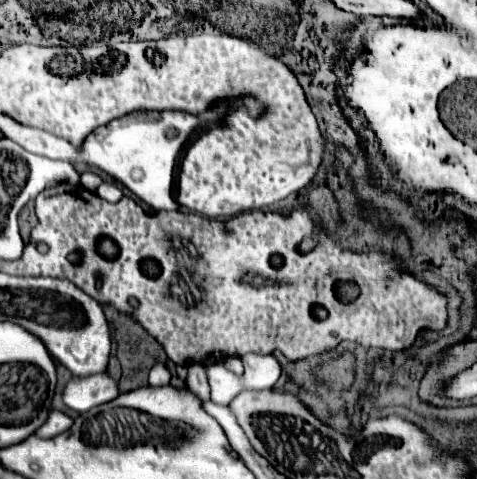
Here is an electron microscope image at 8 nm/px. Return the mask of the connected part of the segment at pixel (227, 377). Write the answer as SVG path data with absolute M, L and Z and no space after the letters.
M208 365L206 375L212 389L212 401L218 405L228 405L242 391L238 375L230 373L224 365Z

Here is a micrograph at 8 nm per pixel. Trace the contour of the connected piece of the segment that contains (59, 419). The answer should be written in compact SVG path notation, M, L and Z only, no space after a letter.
M54 409L54 411L50 413L48 421L36 431L36 435L42 437L42 439L46 439L46 437L54 437L54 435L58 435L58 433L70 429L72 423L74 423L74 421L72 421L64 411L56 411L56 409Z

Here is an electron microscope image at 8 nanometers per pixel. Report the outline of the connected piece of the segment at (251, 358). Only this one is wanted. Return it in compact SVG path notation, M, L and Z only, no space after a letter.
M248 353L244 357L244 389L272 389L282 373L282 367L276 357Z

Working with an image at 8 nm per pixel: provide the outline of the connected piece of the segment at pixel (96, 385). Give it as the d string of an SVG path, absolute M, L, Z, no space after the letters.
M104 371L90 377L72 377L62 391L62 401L68 409L86 413L92 407L114 401L118 395L118 383Z

